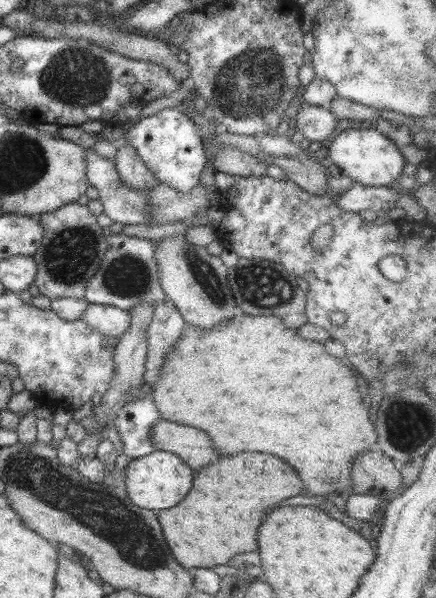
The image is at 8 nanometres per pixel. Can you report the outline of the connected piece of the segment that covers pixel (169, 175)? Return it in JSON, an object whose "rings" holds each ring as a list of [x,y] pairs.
{"rings":[[[165,108],[155,115],[138,120],[126,130],[127,145],[135,149],[137,157],[156,176],[159,183],[179,193],[187,193],[199,182],[199,175],[207,161],[202,138],[189,118],[178,108]]]}

